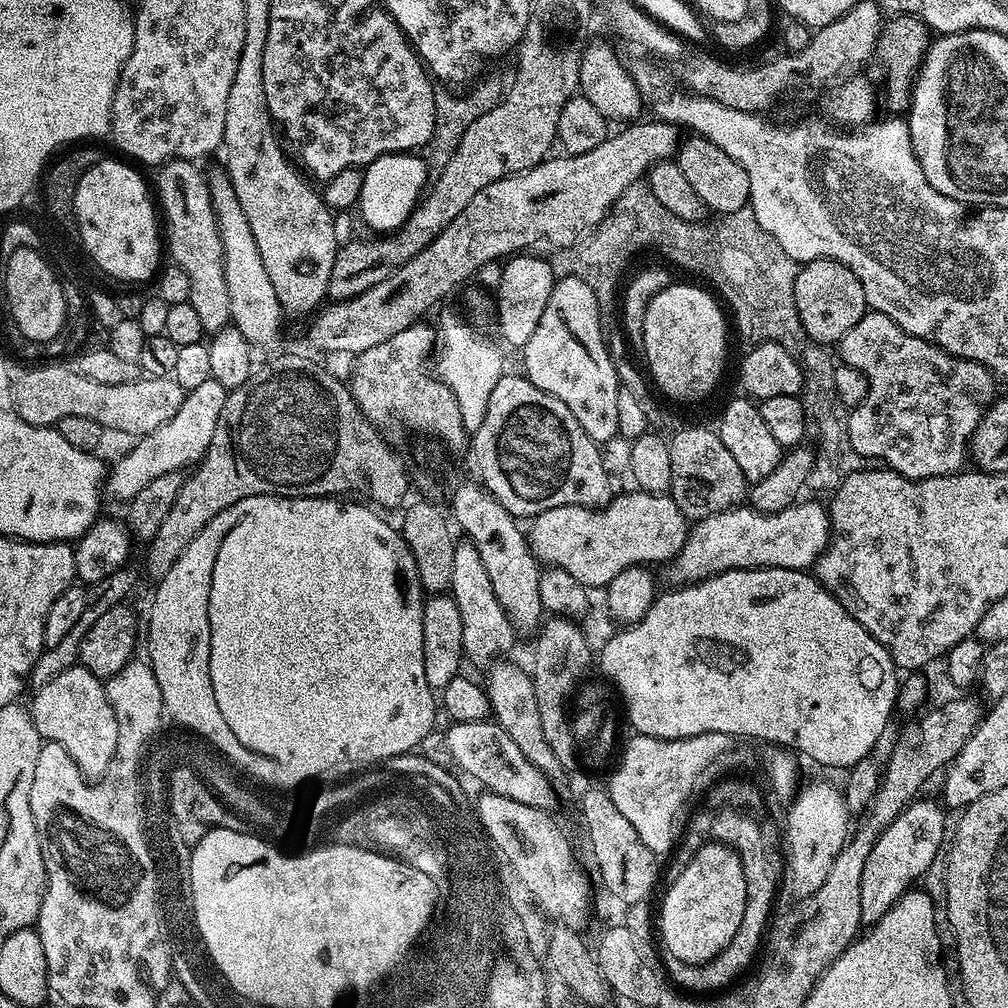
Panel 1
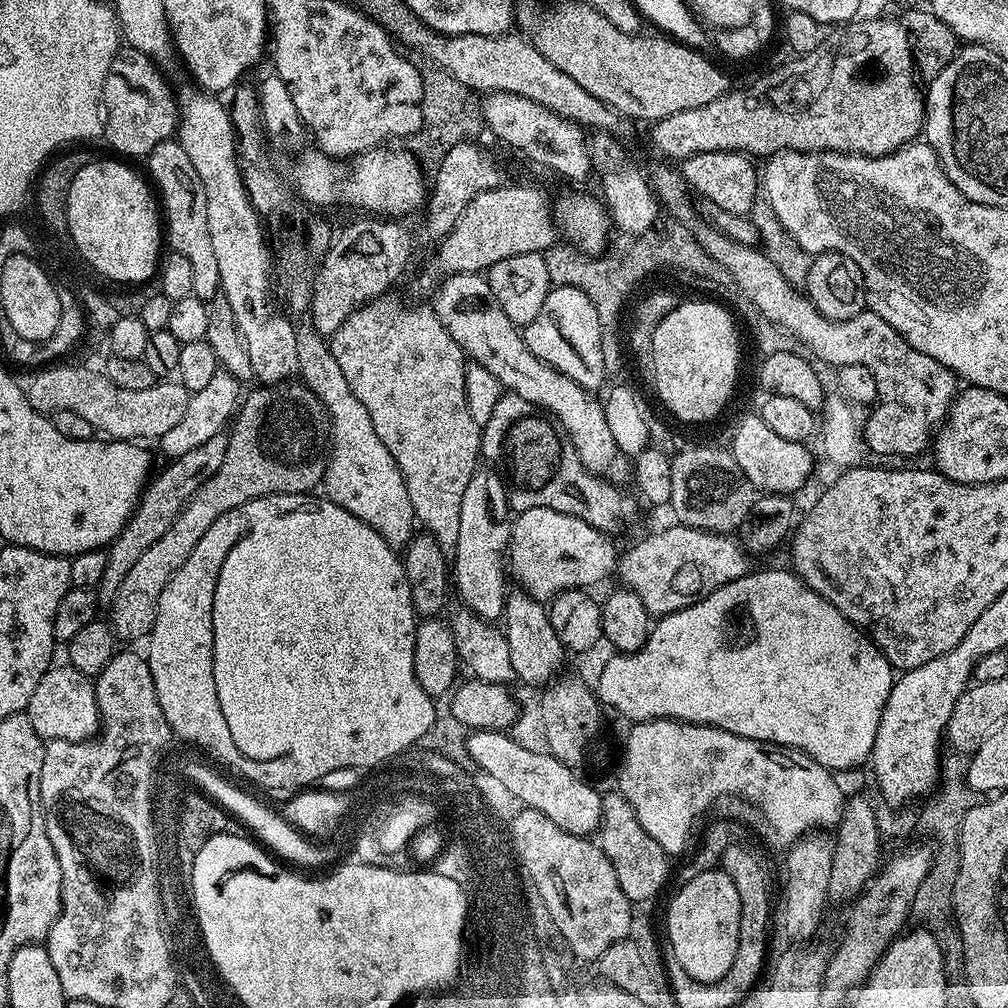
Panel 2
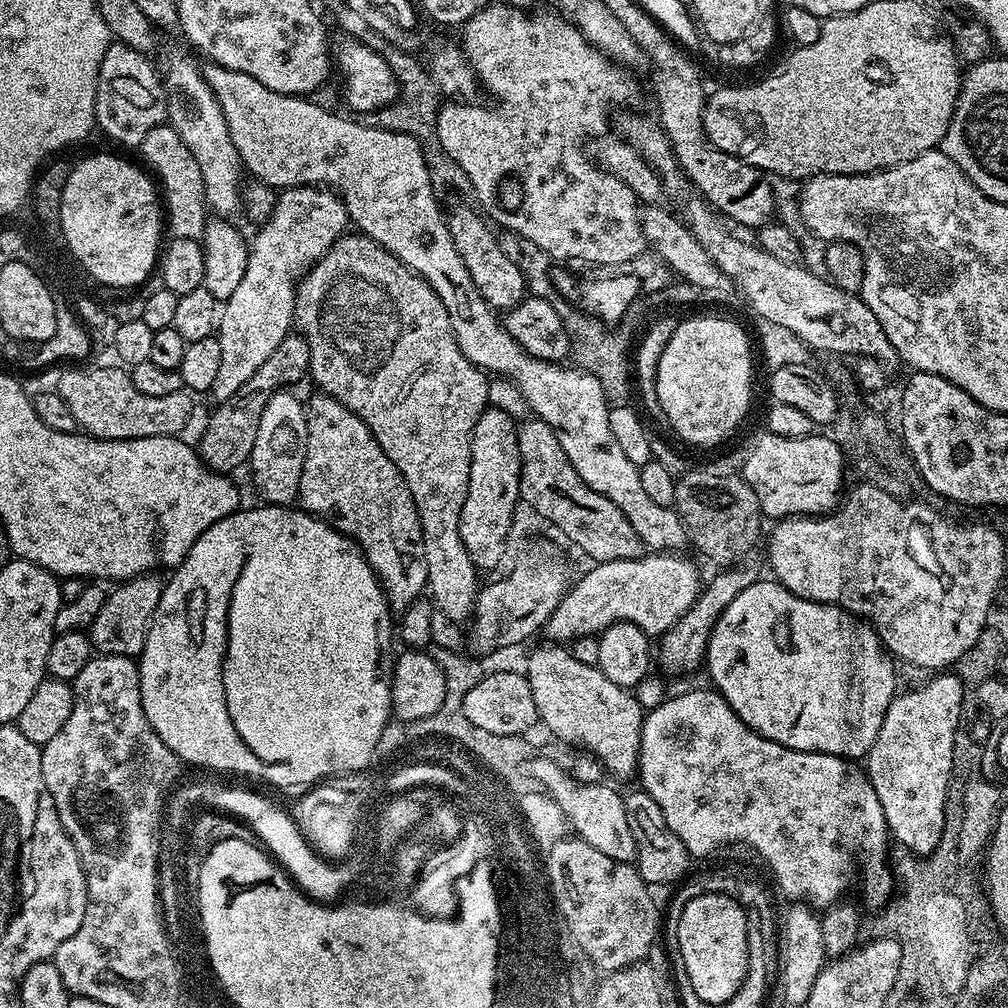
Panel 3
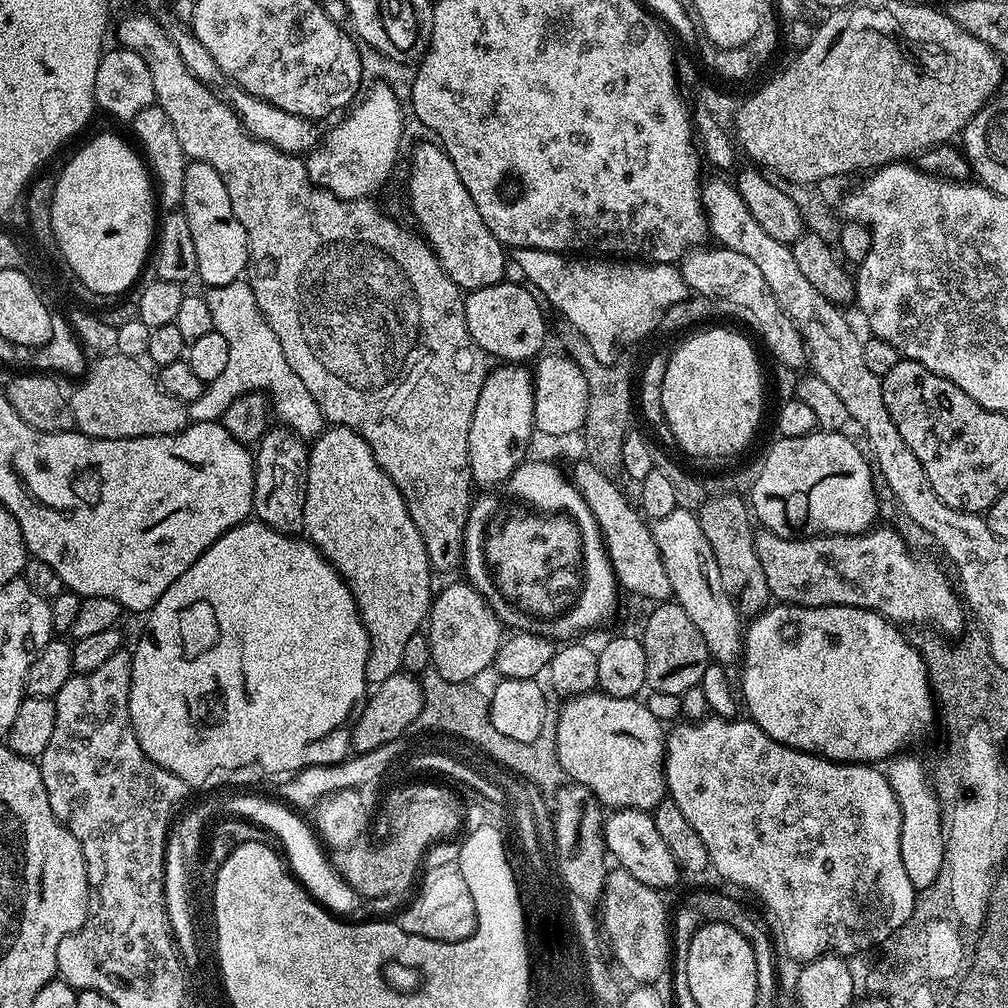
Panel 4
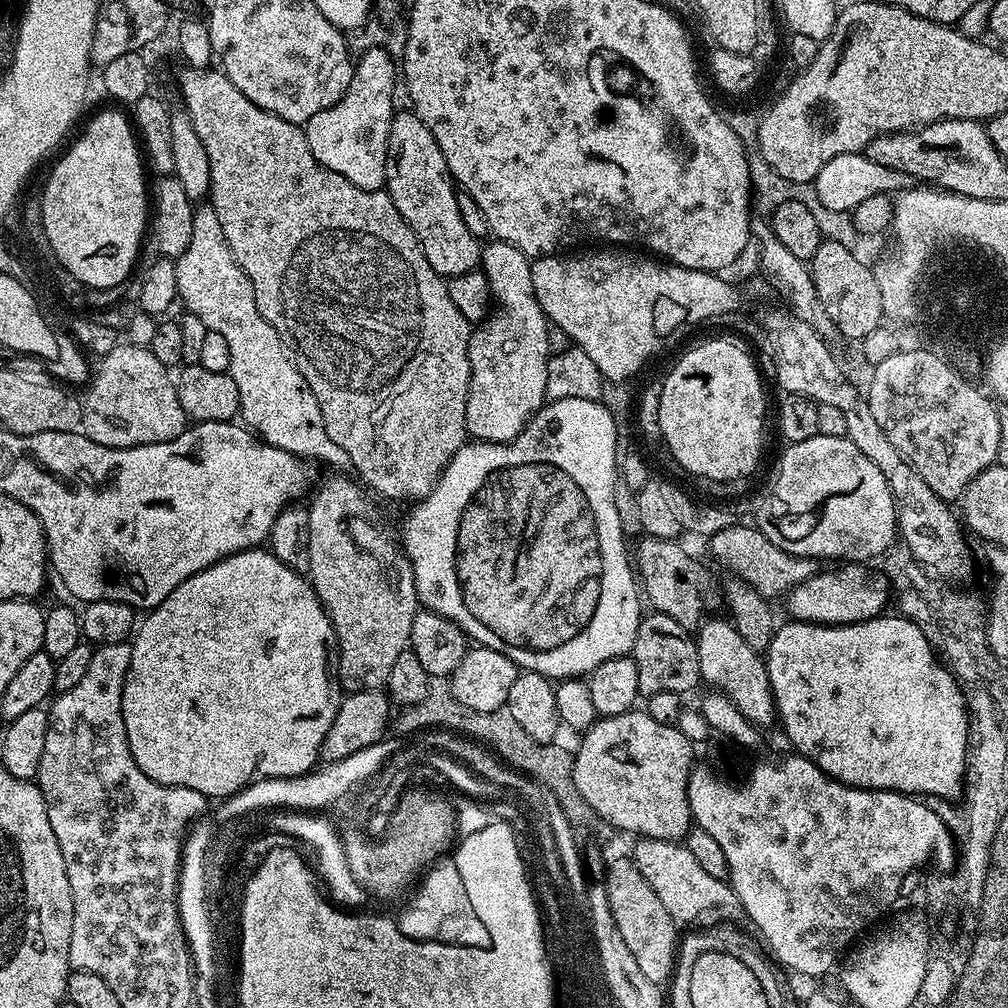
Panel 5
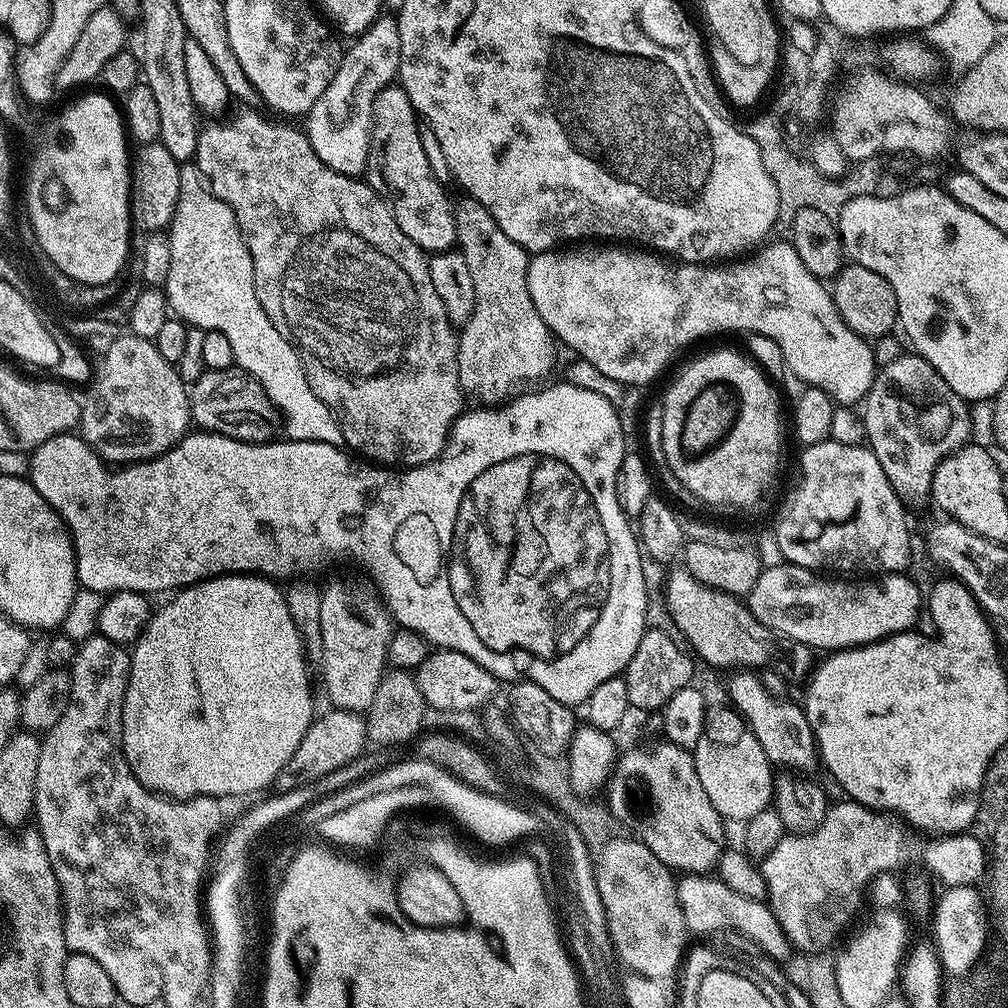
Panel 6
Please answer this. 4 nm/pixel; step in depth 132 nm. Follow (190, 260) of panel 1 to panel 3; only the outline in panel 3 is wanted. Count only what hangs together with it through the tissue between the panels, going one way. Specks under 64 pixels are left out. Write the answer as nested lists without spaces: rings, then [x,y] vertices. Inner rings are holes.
[[[165,122],[154,126],[154,130],[150,130],[146,138],[142,138],[138,146],[139,152],[145,160],[143,163],[158,181],[158,188],[162,193],[162,208],[166,213],[167,231],[169,228],[175,238],[200,240],[210,216],[210,209],[204,196],[202,170],[198,170],[198,162],[194,162],[194,154],[190,154],[186,142],[182,142],[182,138],[172,129],[171,123]]]

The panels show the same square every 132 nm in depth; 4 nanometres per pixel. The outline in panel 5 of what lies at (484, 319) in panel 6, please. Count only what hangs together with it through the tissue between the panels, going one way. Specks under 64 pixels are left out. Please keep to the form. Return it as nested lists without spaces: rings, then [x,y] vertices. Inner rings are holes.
[[[492,238],[489,239],[489,241],[489,244],[485,243],[480,249],[479,267],[482,269],[486,282],[488,283],[488,291],[491,299],[494,301],[494,307],[483,320],[479,321],[479,323],[473,327],[472,337],[468,343],[468,353],[470,354],[470,386],[468,387],[468,397],[466,398],[466,426],[468,427],[468,436],[471,437],[473,441],[485,440],[491,444],[509,444],[511,440],[518,438],[518,434],[528,425],[528,420],[531,416],[533,416],[539,408],[543,408],[546,403],[547,364],[550,357],[550,349],[548,350],[548,328],[550,329],[550,321],[548,317],[545,316],[542,306],[534,294],[532,260],[529,256],[522,254],[522,250],[510,246],[504,240]]]

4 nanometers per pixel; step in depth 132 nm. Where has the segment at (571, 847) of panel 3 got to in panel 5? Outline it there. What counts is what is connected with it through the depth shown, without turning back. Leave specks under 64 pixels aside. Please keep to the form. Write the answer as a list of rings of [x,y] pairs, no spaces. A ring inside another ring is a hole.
[[[631,858],[614,861],[608,868],[608,877],[603,877],[602,883],[610,898],[610,910],[614,914],[614,922],[618,922],[618,930],[622,933],[622,939],[626,941],[630,954],[634,954],[634,959],[642,969],[642,974],[646,974],[650,982],[661,986],[667,985],[673,979],[676,968],[678,947],[676,921],[670,918],[666,906],[662,906],[658,894],[654,894],[650,882],[642,878],[638,866]]]

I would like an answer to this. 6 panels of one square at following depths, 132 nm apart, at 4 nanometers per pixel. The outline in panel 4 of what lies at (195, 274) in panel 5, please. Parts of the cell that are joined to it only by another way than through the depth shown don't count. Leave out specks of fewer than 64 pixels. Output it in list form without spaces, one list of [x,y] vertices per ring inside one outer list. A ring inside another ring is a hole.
[[[241,278],[221,288],[208,288],[203,293],[206,306],[210,306],[212,327],[226,342],[230,342],[230,362],[222,369],[222,374],[207,385],[205,392],[186,407],[189,421],[220,422],[226,414],[227,407],[235,399],[248,393],[266,394],[270,401],[271,411],[283,427],[293,431],[301,440],[311,442],[322,435],[326,421],[318,402],[302,386],[302,378],[290,370],[290,362],[286,362],[286,354],[282,354],[282,346],[278,346],[278,338],[274,338],[274,330],[260,315],[258,302],[254,298],[254,290],[247,279]]]

